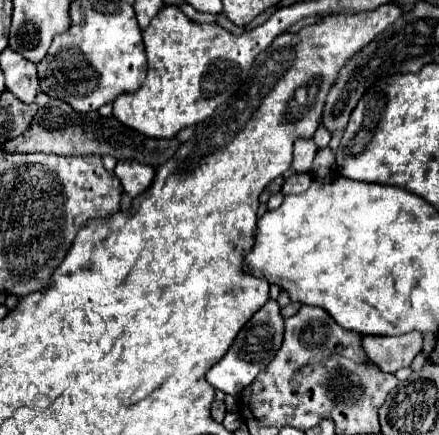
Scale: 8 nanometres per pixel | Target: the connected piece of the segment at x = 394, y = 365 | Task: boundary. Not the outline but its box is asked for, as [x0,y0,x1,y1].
[363,332,423,372]

